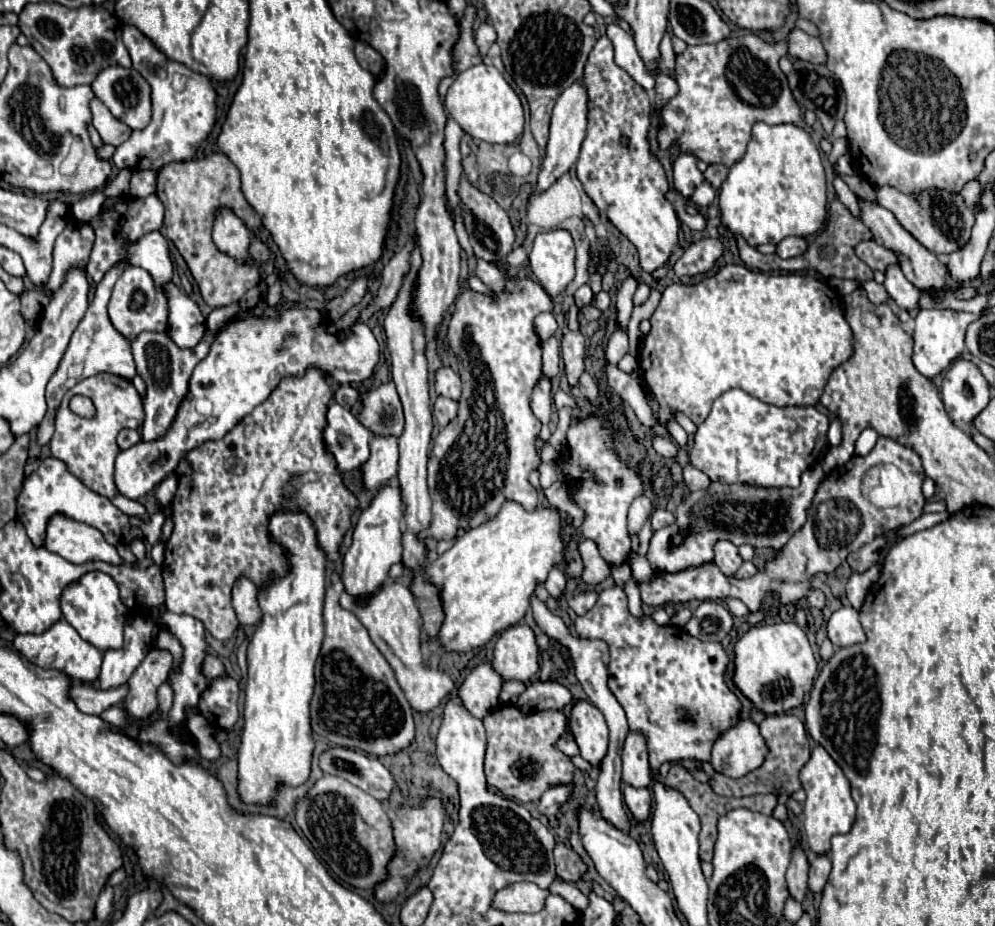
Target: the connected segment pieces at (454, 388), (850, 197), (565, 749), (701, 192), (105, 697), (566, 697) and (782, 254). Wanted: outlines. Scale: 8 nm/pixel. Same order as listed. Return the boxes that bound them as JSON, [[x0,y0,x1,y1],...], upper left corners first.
[[435,368,461,400],[833,174,861,218],[557,734,579,758],[691,180,715,206],[69,684,127,716],[519,680,573,710],[777,236,807,258]]

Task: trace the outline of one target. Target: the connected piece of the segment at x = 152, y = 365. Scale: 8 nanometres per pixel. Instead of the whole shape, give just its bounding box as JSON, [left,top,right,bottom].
[131,330,215,442]

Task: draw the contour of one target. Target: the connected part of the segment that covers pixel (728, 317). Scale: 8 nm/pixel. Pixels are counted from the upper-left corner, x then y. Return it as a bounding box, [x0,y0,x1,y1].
[639,264,853,424]

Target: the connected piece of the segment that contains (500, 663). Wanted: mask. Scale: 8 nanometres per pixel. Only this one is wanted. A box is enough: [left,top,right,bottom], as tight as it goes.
[493,624,539,682]

